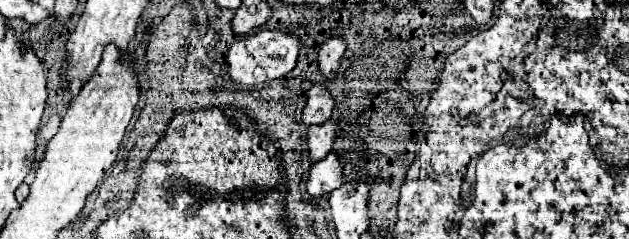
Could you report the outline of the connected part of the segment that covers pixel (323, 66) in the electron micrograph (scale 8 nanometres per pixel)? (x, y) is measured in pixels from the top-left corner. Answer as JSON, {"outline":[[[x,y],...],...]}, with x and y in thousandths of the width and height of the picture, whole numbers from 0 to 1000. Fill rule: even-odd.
{"outline":[[[525,159],[512,184],[506,218],[506,285],[515,326],[531,335],[531,310],[537,293],[541,234],[547,226],[547,209],[550,209],[550,176],[544,159]]]}

